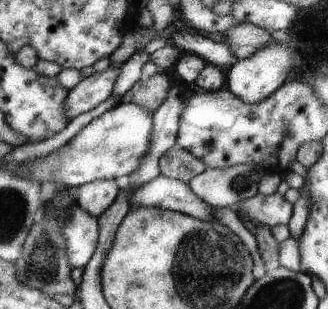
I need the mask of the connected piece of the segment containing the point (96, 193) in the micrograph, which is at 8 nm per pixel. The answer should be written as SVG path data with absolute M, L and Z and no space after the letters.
M98 180L79 187L78 203L93 216L102 218L118 201L122 188L121 180Z

